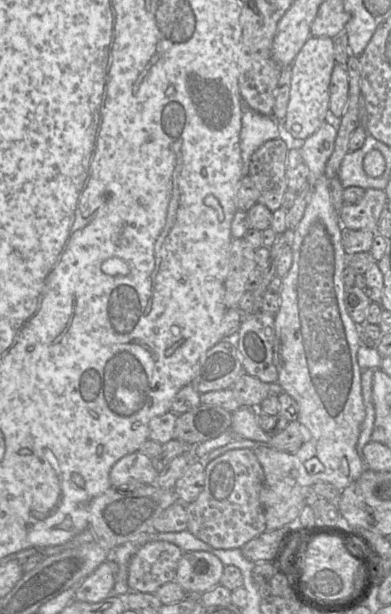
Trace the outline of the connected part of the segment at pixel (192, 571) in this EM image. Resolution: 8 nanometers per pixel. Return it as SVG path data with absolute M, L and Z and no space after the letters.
M207 551L184 552L178 563L176 581L188 595L200 595L219 585L224 564Z

